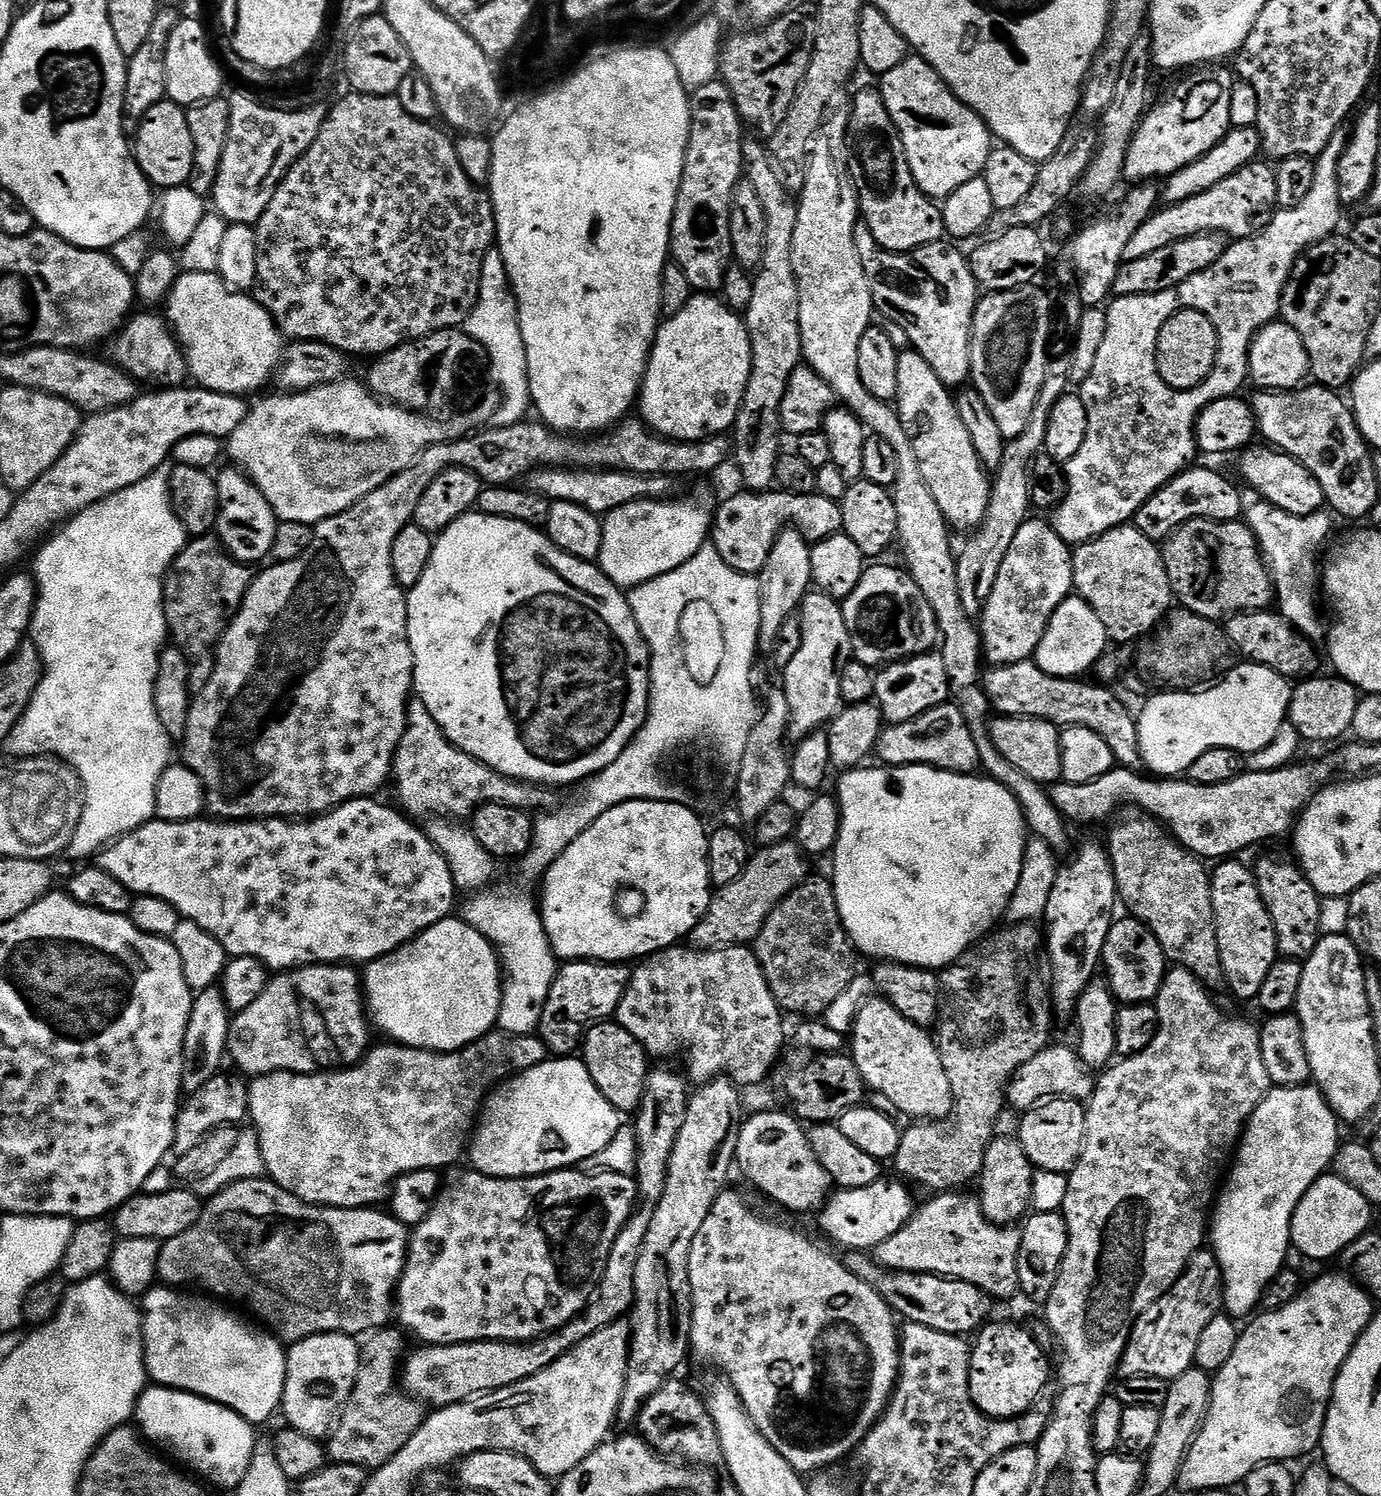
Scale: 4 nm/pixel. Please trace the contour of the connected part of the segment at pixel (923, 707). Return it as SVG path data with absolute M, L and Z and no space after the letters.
M938 650L911 656L908 660L898 660L895 664L881 667L875 673L874 703L888 724L908 722L918 714L926 714L926 710L934 710L940 704L949 703L949 700L946 662L942 662L942 654Z

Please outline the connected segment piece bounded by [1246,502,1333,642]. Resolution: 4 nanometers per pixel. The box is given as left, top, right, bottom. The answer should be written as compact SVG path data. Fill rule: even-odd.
M1256 502L1246 512L1248 529L1260 543L1260 555L1264 557L1264 565L1272 576L1275 607L1285 620L1289 620L1303 636L1313 642L1319 641L1319 636L1321 639L1326 632L1325 625L1320 625L1316 599L1319 601L1322 596L1322 553L1329 543L1328 535L1332 532L1331 519L1333 517L1324 510L1309 516L1295 516L1263 502Z

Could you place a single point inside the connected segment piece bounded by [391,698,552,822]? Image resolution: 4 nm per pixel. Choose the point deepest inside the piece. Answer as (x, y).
(435, 779)

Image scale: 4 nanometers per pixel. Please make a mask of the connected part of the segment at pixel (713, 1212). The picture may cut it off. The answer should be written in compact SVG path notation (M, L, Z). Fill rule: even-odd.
M725 1190L721 1192L720 1197L714 1202L714 1206L710 1206L710 1214L706 1214L706 1222L702 1222L698 1235L695 1236L694 1242L690 1246L690 1290L692 1291L692 1334L690 1337L690 1352L693 1357L697 1356L700 1360L705 1360L708 1364L713 1364L716 1368L721 1368L723 1375L728 1383L734 1386L734 1390L740 1395L740 1401L744 1403L744 1409L747 1410L748 1416L758 1426L758 1430L766 1438L766 1442L770 1442L770 1446L774 1446L774 1450L778 1450L778 1454L782 1454L782 1458L786 1458L786 1462L790 1462L790 1466L795 1472L807 1474L815 1468L824 1468L827 1464L836 1464L843 1456L848 1456L859 1447L860 1441L868 1435L868 1431L875 1426L876 1421L884 1415L885 1408L888 1407L888 1401L892 1398L892 1391L896 1388L896 1379L900 1377L900 1342L898 1337L897 1317L894 1315L892 1307L887 1304L880 1293L875 1288L871 1288L862 1278L858 1278L848 1269L847 1263L843 1259L835 1260L828 1252L823 1252L818 1245L812 1240L807 1240L800 1232L795 1232L792 1228L783 1228L780 1224L771 1224L768 1220L763 1220L760 1216L755 1216L750 1209L744 1205L744 1200L736 1192Z

